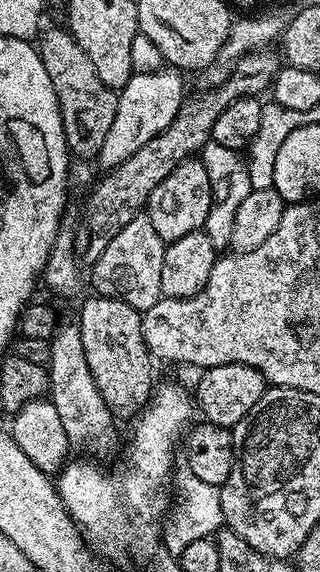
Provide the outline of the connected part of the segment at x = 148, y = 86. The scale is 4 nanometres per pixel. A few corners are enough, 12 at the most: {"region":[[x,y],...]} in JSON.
{"region":[[175,70],[137,72],[118,89],[103,170],[133,158],[185,99]]}

